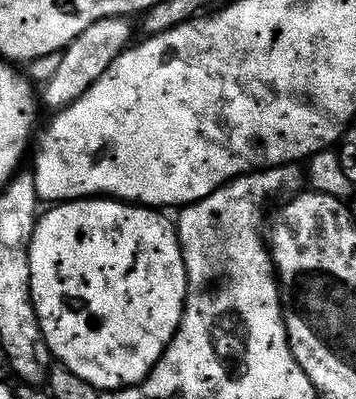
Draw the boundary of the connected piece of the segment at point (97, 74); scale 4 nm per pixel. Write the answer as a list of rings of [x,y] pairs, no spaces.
[[[112,17],[96,21],[96,25],[88,25],[88,29],[84,29],[84,33],[80,33],[80,37],[76,37],[76,41],[72,41],[65,51],[61,52],[57,60],[58,68],[45,80],[46,88],[40,91],[41,102],[45,106],[47,103],[52,109],[51,112],[57,113],[64,107],[70,107],[84,93],[88,93],[88,89],[92,89],[92,85],[96,85],[96,81],[104,77],[112,61],[116,61],[116,57],[120,57],[126,52],[126,48],[131,46],[136,27],[130,23],[133,22],[129,18]]]

